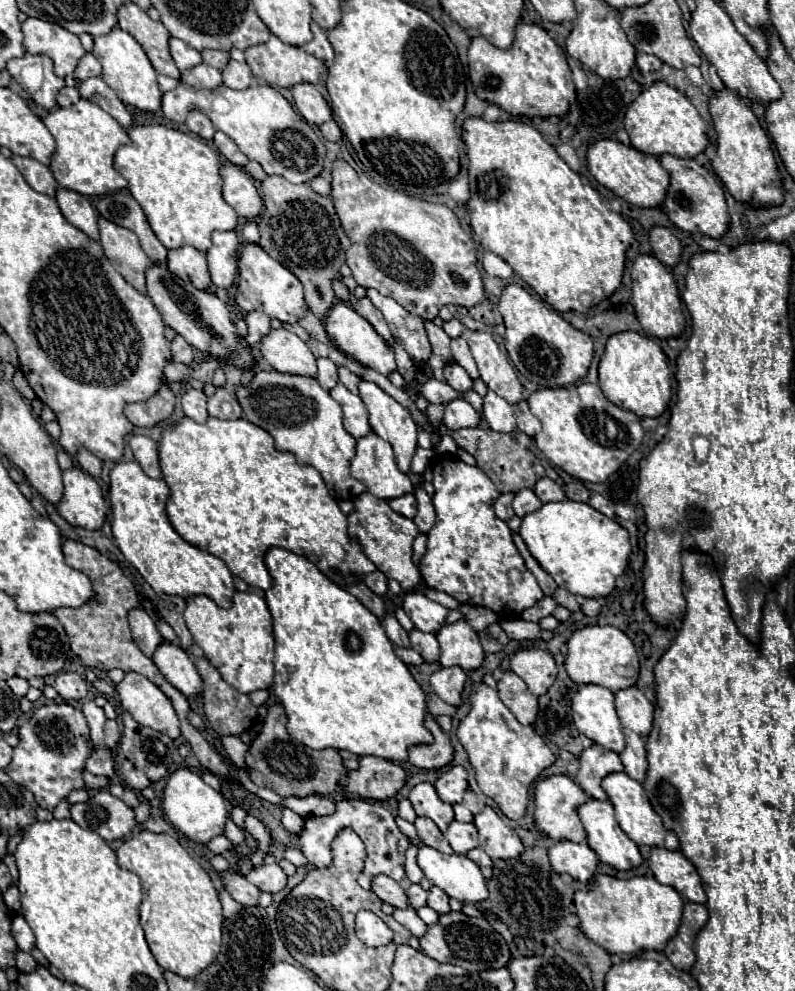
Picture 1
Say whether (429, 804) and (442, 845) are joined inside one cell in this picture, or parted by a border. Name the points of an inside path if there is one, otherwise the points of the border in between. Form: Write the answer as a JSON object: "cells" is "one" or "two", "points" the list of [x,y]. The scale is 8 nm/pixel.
{"cells":"two","points":[[417,817],[425,816],[426,818],[430,818],[430,820],[433,820],[436,823],[436,826],[438,826],[438,828],[444,833]]}

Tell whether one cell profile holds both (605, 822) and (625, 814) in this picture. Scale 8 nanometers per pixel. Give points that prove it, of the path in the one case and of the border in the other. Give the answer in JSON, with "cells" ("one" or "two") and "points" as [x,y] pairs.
{"cells":"two","points":[[608,800],[614,807],[615,817],[620,828],[628,835],[628,838],[631,838],[642,849]]}

